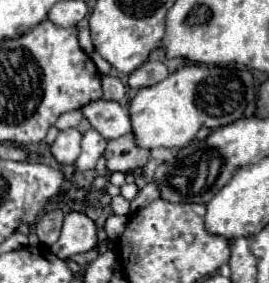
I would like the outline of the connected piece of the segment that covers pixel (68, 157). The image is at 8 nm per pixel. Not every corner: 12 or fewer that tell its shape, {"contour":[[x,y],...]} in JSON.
{"contour":[[65,129],[51,145],[61,165],[81,153],[81,133]]}

